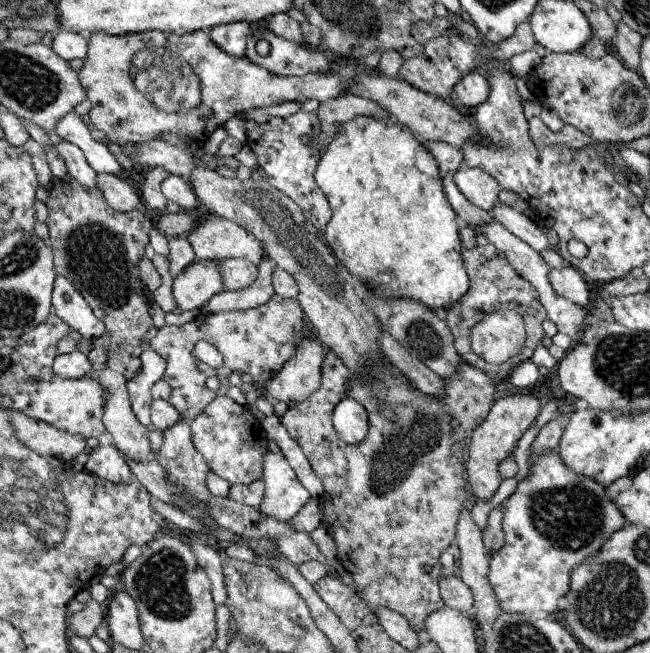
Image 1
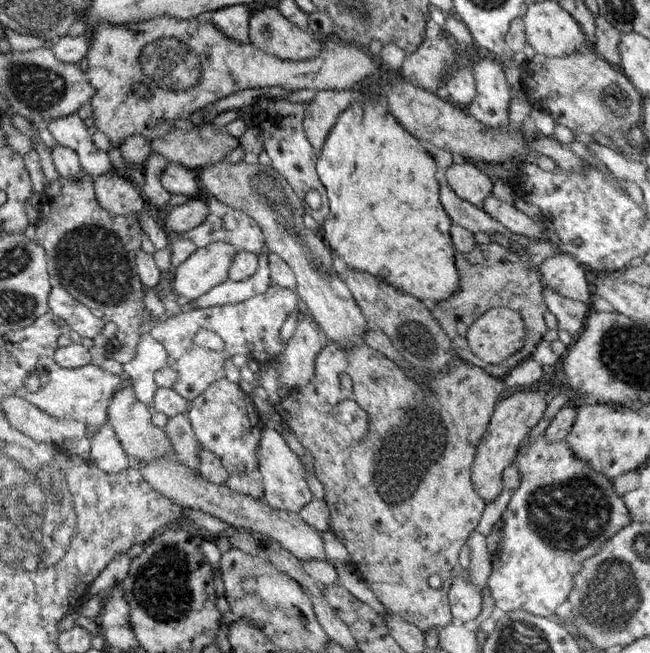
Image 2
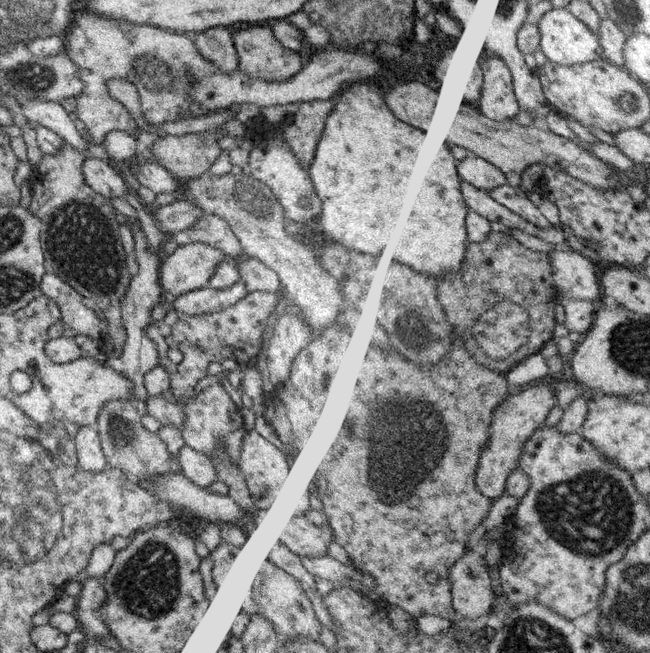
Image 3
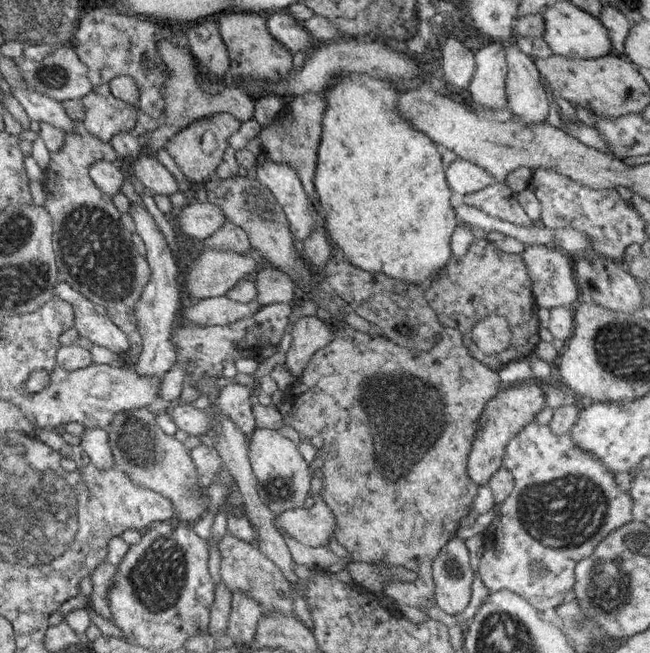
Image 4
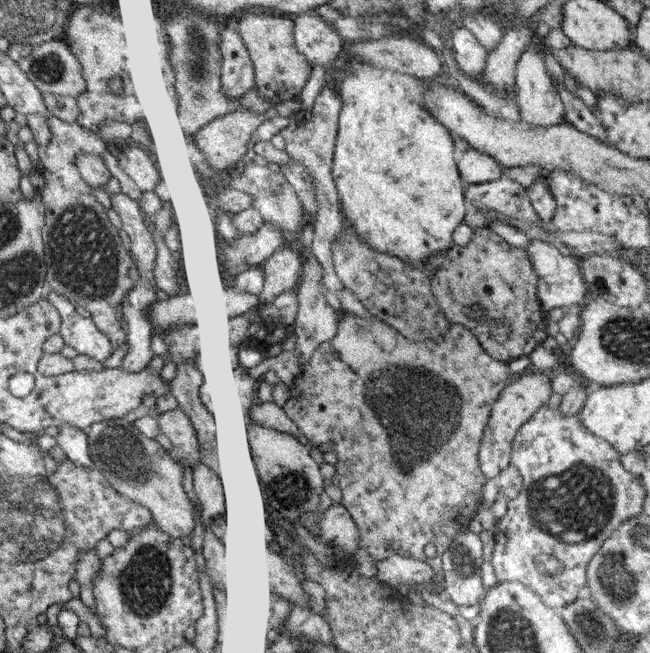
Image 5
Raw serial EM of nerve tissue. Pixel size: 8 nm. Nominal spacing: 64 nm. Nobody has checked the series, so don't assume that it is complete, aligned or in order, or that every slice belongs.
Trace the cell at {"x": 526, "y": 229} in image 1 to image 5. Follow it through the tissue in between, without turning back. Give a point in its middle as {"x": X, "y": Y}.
{"x": 503, "y": 197}

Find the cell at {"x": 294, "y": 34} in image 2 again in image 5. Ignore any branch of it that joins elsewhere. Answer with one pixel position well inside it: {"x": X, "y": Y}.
{"x": 280, "y": 73}

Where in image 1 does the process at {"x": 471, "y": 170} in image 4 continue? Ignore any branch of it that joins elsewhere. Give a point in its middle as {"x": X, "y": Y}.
{"x": 481, "y": 189}

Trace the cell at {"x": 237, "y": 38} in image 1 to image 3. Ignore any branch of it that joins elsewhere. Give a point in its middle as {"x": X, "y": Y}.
{"x": 215, "y": 45}

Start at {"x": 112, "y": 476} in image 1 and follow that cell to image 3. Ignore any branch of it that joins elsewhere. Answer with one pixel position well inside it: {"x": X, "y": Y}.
{"x": 86, "y": 442}

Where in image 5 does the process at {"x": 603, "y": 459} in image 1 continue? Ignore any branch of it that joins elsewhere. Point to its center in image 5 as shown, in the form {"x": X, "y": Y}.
{"x": 630, "y": 416}

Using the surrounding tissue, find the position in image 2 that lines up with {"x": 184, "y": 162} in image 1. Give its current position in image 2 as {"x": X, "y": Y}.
{"x": 188, "y": 153}

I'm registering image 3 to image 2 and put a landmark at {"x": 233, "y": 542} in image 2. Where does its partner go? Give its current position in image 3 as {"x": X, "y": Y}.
{"x": 222, "y": 541}

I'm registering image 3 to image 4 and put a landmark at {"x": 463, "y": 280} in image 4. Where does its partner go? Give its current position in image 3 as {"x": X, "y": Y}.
{"x": 475, "y": 265}

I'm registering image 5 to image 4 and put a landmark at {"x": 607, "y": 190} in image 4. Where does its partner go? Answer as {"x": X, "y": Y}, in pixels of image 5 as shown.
{"x": 623, "y": 195}

